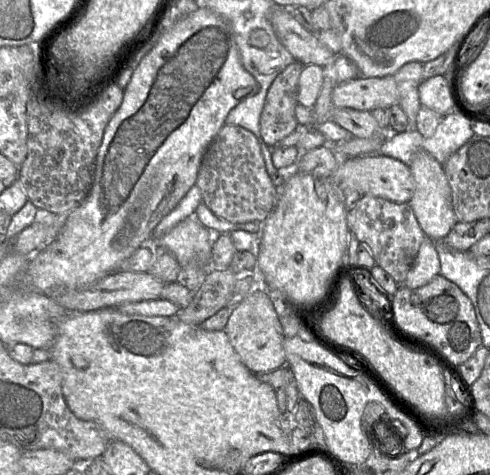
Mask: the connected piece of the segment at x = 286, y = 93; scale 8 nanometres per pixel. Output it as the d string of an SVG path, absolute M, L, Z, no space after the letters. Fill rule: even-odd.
M295 60L270 85L260 116L260 133L269 147L291 134L298 126L295 107L303 64Z

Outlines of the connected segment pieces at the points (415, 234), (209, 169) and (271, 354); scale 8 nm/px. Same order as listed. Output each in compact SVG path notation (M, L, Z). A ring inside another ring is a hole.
M363 195L350 210L348 228L367 246L376 264L395 282L403 284L419 247L427 237L408 203L396 203L377 196Z
M225 123L207 147L197 175L202 202L218 217L233 223L262 223L275 208L279 189L268 175L257 138L247 129Z
M253 290L235 306L224 331L241 362L254 374L267 373L286 365L283 334L273 307L271 292Z

